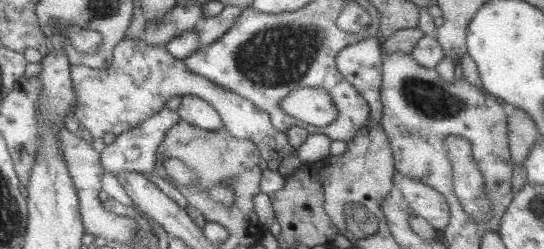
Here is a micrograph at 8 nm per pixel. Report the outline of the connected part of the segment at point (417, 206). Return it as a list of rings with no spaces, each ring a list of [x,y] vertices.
[[[399,171],[393,173],[393,184],[402,193],[402,199],[407,201],[414,216],[421,217],[437,232],[446,227],[450,209],[444,195],[421,181],[401,175]]]

